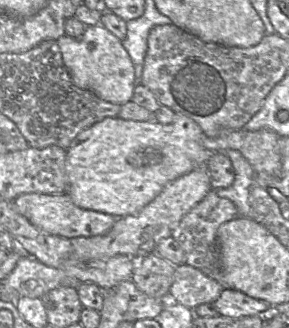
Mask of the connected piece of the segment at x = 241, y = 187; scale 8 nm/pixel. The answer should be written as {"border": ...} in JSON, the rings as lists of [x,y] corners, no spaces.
{"border":[[[228,149],[225,154],[232,162],[235,179],[230,187],[218,188],[215,192],[218,196],[231,200],[235,204],[239,216],[255,220],[255,213],[249,205],[249,191],[253,183],[254,170],[241,152]]]}

